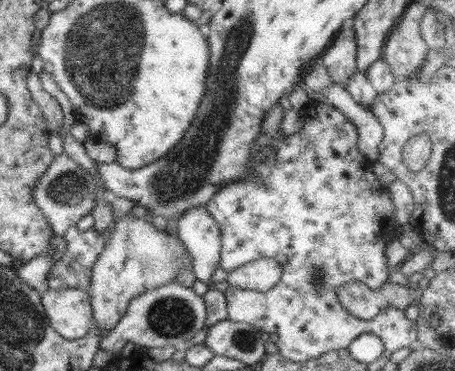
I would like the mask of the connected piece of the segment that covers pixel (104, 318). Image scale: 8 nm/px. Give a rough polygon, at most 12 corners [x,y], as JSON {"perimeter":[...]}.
{"perimeter":[[130,213],[113,221],[88,293],[101,339],[133,297],[176,283],[192,256]]}

